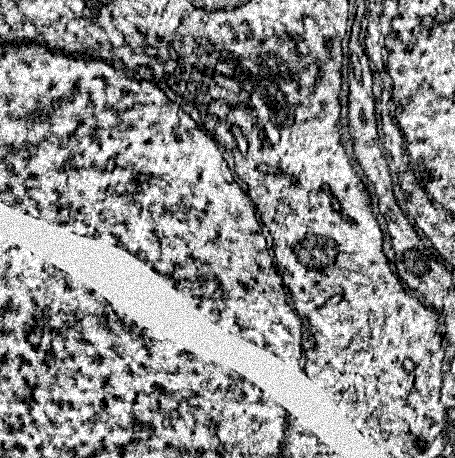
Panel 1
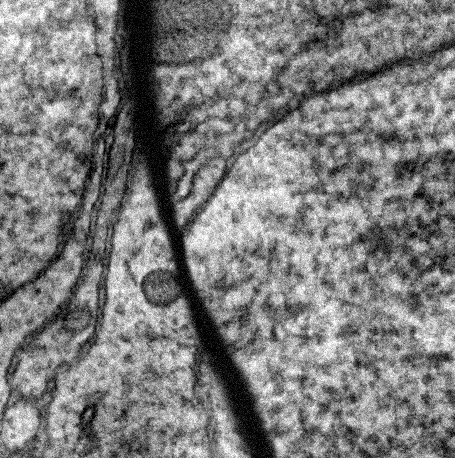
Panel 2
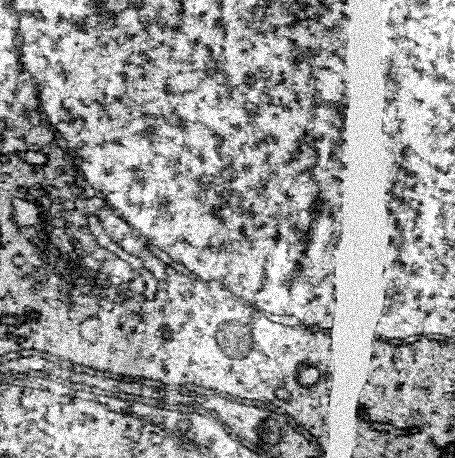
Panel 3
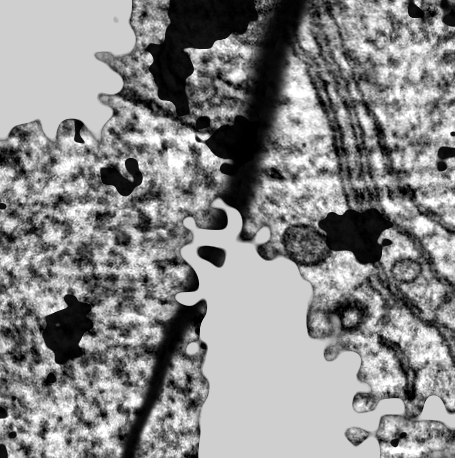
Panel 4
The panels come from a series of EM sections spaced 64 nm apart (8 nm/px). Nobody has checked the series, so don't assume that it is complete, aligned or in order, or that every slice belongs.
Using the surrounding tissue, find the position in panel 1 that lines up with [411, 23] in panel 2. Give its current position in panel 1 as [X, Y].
[14, 3]

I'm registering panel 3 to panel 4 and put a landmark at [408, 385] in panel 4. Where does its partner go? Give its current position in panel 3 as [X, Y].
[409, 429]

